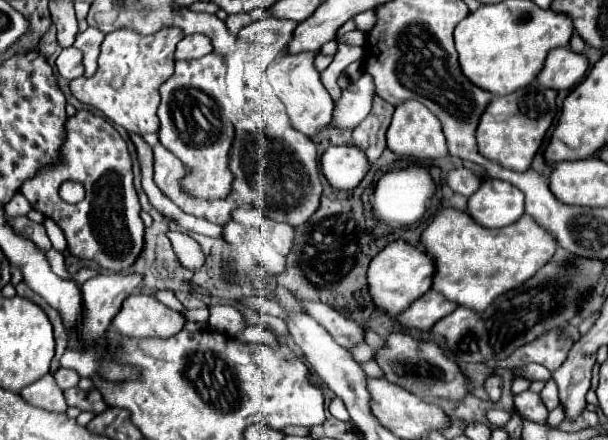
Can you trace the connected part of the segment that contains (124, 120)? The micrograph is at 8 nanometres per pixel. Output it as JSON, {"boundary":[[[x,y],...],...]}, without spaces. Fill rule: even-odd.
{"boundary":[[[178,27],[160,29],[154,35],[138,35],[132,29],[118,29],[108,33],[100,49],[100,67],[94,77],[78,77],[70,83],[72,95],[90,111],[104,115],[108,121],[126,131],[146,135],[158,131],[158,103],[160,85],[174,73],[174,51],[184,33]]]}

